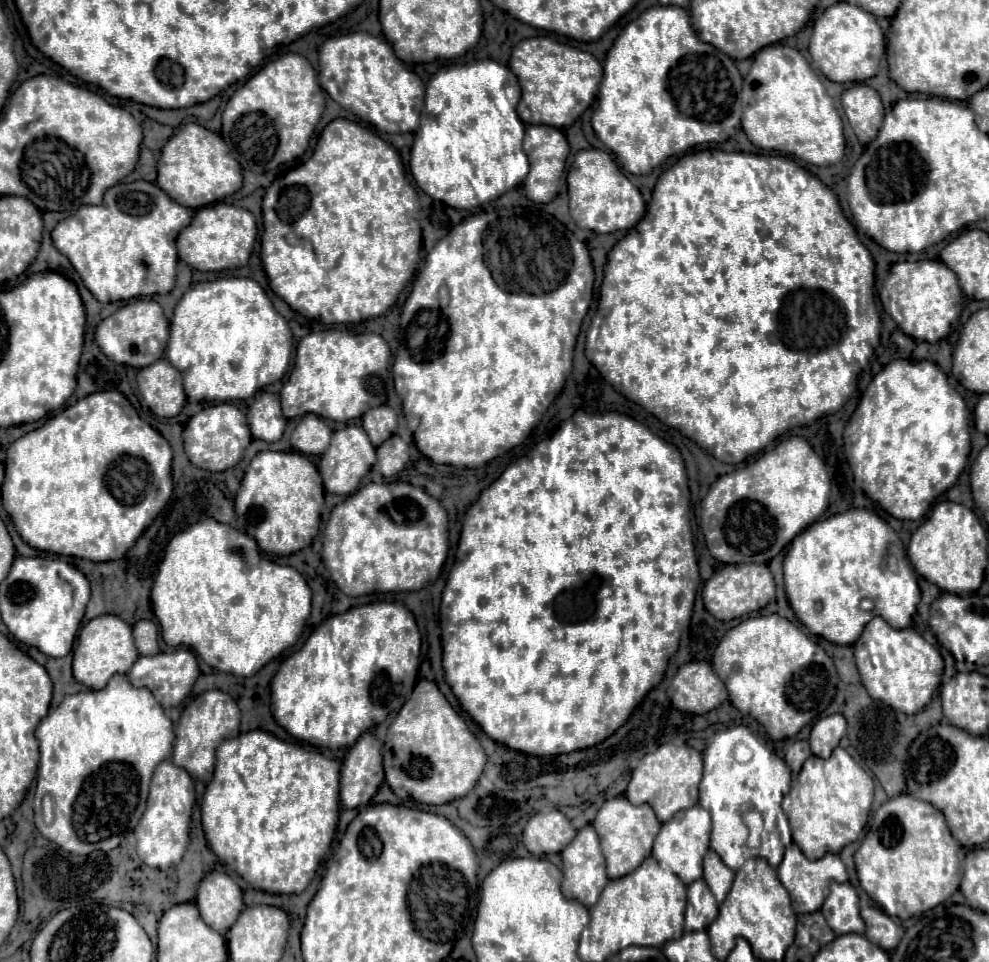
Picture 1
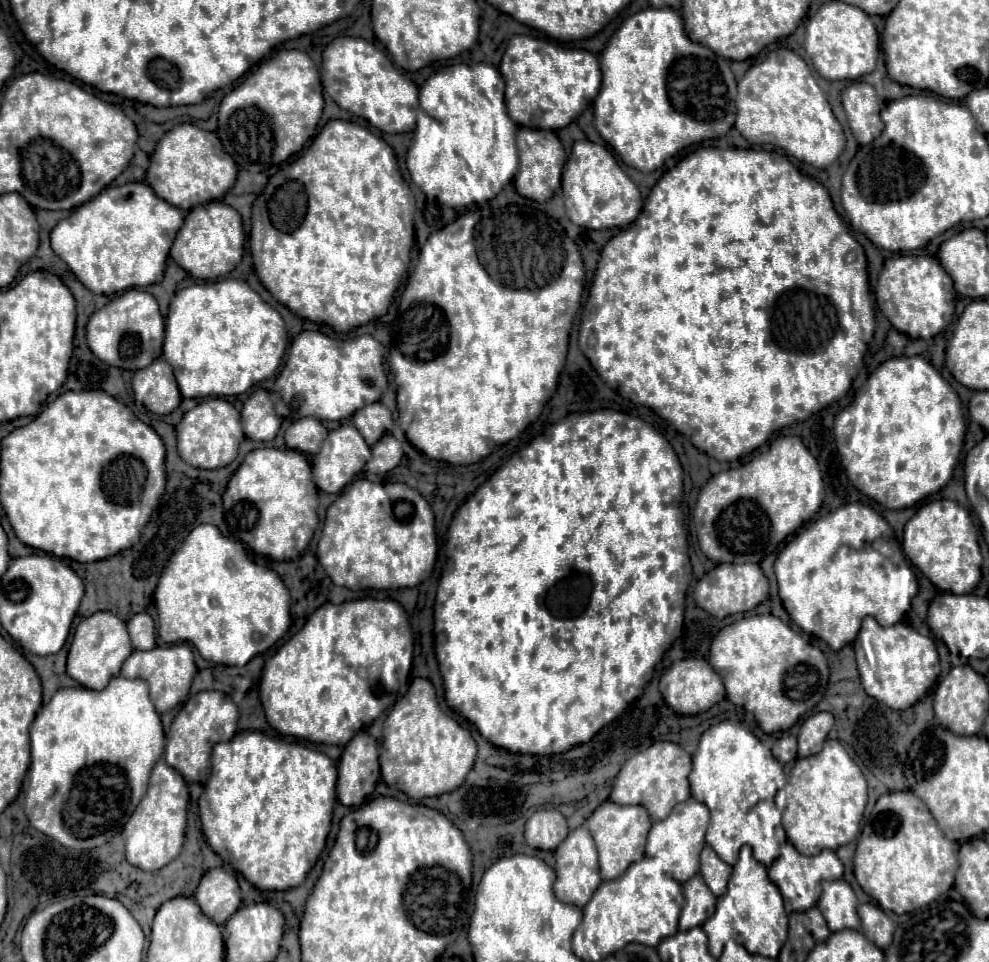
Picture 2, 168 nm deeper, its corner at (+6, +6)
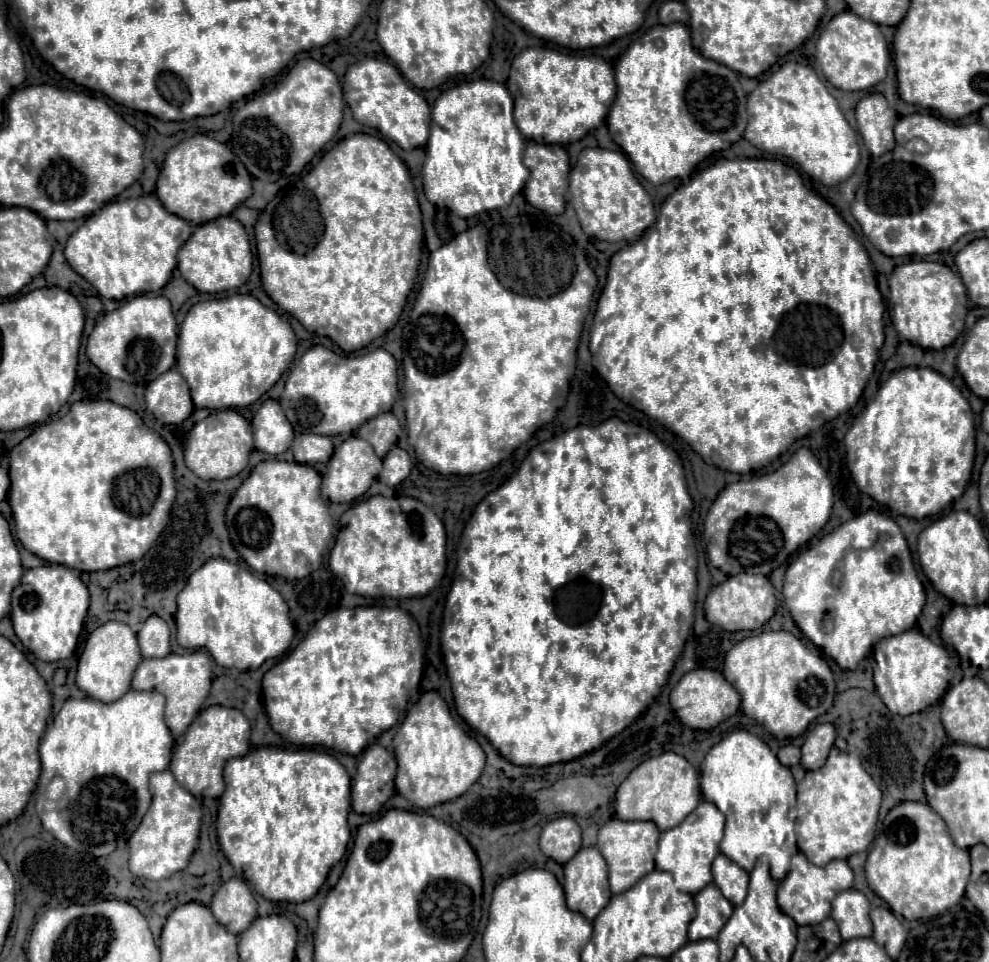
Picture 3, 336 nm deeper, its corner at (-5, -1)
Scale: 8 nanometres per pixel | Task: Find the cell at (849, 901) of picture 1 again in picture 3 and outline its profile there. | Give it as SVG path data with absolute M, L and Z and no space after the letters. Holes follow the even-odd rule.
M857 889L841 891L833 899L831 917L835 919L841 937L855 939L855 937L871 937L873 927L869 919L869 901L867 897Z

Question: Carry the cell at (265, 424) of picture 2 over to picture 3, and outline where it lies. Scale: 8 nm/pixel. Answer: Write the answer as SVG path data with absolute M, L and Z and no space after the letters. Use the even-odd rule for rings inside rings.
M267 399L251 419L255 449L269 455L279 455L289 449L293 441L293 427L283 415L279 401Z

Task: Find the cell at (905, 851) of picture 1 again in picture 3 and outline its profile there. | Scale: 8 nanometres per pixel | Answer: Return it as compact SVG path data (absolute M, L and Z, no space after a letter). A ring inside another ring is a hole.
M903 801L887 813L887 817L883 821L881 835L875 837L873 849L869 849L867 863L865 863L865 875L867 875L869 887L881 899L885 899L889 903L893 913L903 915L909 921L931 919L931 917L947 911L949 907L957 905L965 893L967 883L969 883L969 873L971 873L969 851L959 849L953 843L943 819L927 803L921 803L921 801L919 803Z

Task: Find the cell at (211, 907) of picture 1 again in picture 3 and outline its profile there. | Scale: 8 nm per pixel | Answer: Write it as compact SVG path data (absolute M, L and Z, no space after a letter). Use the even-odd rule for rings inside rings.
M243 879L225 881L215 891L209 909L215 919L235 935L243 933L257 917L257 903L247 881Z

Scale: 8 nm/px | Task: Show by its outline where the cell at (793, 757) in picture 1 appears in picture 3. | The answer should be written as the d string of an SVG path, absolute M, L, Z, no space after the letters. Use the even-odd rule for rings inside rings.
M783 745L783 747L779 749L777 757L779 757L779 761L781 761L783 765L787 765L787 767L791 767L791 765L799 765L801 749L799 749L797 745Z

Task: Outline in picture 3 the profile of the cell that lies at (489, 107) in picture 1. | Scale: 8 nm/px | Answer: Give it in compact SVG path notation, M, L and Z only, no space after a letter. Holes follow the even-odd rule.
M479 79L455 85L443 91L431 111L431 135L427 141L427 157L423 163L423 189L431 203L447 207L459 217L473 217L481 211L501 209L525 187L529 171L523 165L525 139L513 121L513 99L503 83Z

